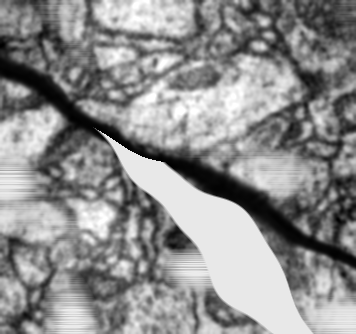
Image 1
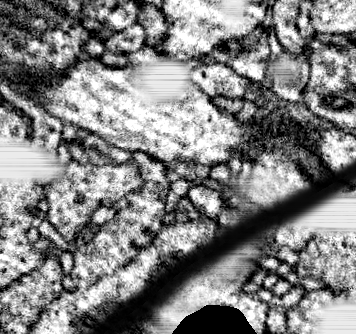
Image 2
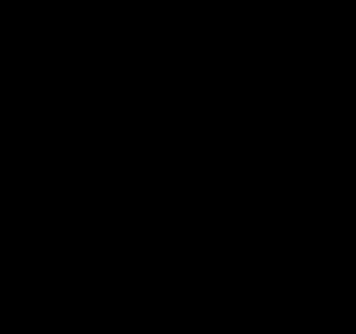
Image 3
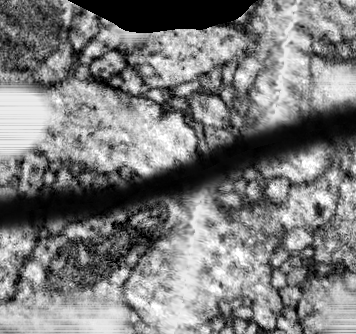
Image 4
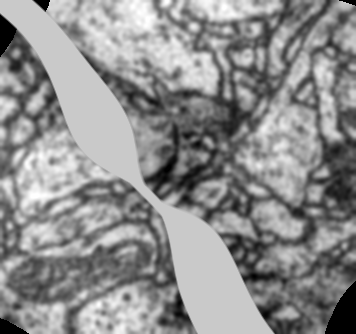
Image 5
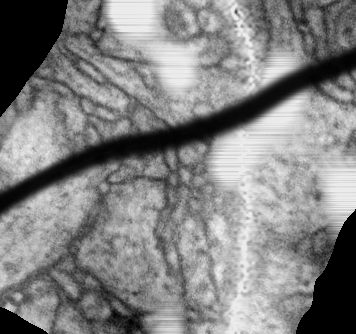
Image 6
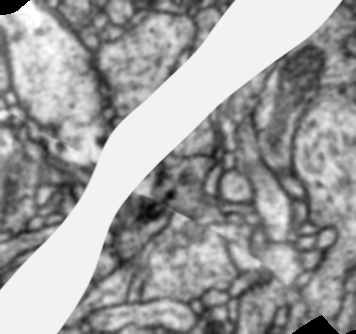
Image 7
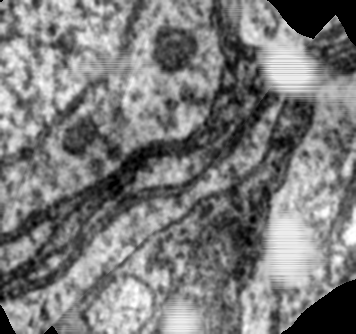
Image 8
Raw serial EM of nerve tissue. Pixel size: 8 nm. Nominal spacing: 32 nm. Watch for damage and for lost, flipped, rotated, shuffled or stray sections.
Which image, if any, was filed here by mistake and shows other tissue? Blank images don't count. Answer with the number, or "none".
8

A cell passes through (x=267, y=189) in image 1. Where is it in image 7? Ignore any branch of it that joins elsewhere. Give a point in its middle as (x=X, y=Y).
(x=139, y=62)

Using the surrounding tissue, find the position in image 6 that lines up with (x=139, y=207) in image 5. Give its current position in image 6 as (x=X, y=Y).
(x=185, y=195)

